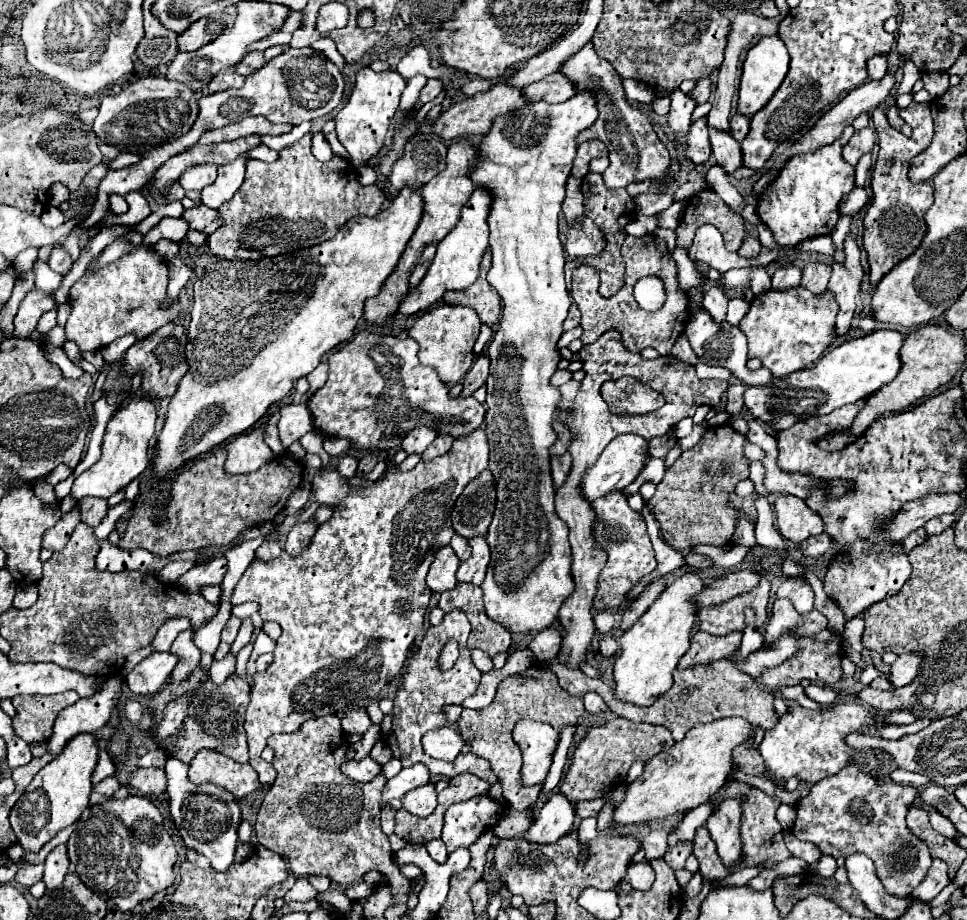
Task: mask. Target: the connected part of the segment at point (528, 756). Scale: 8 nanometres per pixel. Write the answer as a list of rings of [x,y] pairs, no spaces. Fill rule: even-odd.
[[[520,720],[514,728],[514,740],[522,748],[522,780],[524,784],[538,784],[546,778],[552,754],[558,744],[558,732],[550,724]]]

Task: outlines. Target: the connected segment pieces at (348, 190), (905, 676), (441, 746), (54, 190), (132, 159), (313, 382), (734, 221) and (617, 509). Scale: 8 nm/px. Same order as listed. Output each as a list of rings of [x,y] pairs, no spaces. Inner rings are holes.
[[[306,134],[302,140],[280,152],[280,158],[272,164],[262,160],[246,162],[246,178],[238,192],[218,208],[218,216],[224,224],[207,238],[208,246],[214,256],[226,260],[260,260],[266,256],[278,256],[294,252],[300,248],[310,248],[324,240],[330,240],[338,228],[354,216],[376,216],[382,212],[386,194],[382,188],[362,186],[356,180],[356,168],[344,158],[334,156],[330,162],[320,162],[312,154],[312,134]]]
[[[908,652],[902,654],[892,666],[890,666],[890,682],[894,686],[904,686],[910,684],[918,672],[920,672],[920,664],[924,662],[924,656],[920,652]]]
[[[442,726],[426,732],[422,738],[422,746],[424,746],[424,752],[432,758],[453,761],[462,752],[464,740],[460,740],[458,732],[452,726]]]
[[[52,184],[52,188],[50,188],[50,204],[54,204],[54,206],[60,206],[62,202],[66,202],[68,200],[68,196],[70,196],[70,190],[66,188],[66,186],[62,186],[62,184]]]
[[[122,152],[118,158],[114,158],[112,162],[112,170],[118,170],[118,168],[126,168],[126,166],[132,166],[132,164],[138,164],[142,160],[140,154],[132,154],[132,152]]]
[[[320,362],[316,370],[312,370],[306,378],[310,382],[310,390],[308,394],[314,394],[318,388],[322,388],[326,384],[326,372],[328,372],[328,364],[326,362]]]
[[[702,190],[696,196],[688,198],[686,210],[676,228],[676,246],[688,250],[692,246],[696,230],[702,224],[712,224],[722,230],[726,248],[732,252],[736,252],[746,238],[742,216],[734,214],[714,190]]]
[[[610,492],[608,496],[602,496],[592,502],[592,506],[598,512],[598,520],[594,524],[596,530],[596,542],[604,546],[608,552],[608,564],[600,576],[600,590],[594,600],[596,610],[608,610],[608,608],[622,608],[626,606],[628,592],[640,582],[640,578],[648,576],[656,568],[654,550],[646,532],[644,518],[634,512],[628,506],[628,500],[622,496],[622,492]]]

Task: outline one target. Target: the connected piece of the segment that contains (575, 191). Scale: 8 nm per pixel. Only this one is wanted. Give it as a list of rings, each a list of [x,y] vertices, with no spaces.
[[[570,176],[566,182],[566,200],[562,204],[562,212],[566,216],[566,222],[574,226],[580,218],[586,216],[584,206],[584,192],[582,192],[582,178]]]

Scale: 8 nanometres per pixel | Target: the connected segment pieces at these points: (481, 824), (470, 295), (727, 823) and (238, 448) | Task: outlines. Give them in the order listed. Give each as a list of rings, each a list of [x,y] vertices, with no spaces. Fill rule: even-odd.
[[[488,794],[454,804],[444,816],[441,839],[450,854],[456,848],[468,848],[484,830],[492,828],[506,808]]]
[[[490,252],[484,254],[484,260],[480,262],[480,276],[478,280],[466,288],[464,292],[446,292],[444,302],[450,306],[468,306],[474,308],[486,326],[494,326],[500,318],[500,296],[498,292],[488,284],[486,274],[490,270]]]
[[[734,798],[722,800],[718,808],[706,822],[706,828],[712,840],[718,846],[718,854],[724,864],[732,866],[740,862],[742,856],[742,842],[740,842],[740,816],[734,816]]]
[[[264,426],[252,428],[226,444],[228,458],[224,468],[228,474],[248,474],[250,466],[252,466],[252,472],[256,472],[258,468],[262,468],[266,462],[270,462],[276,456],[264,444],[262,432],[264,432]]]

